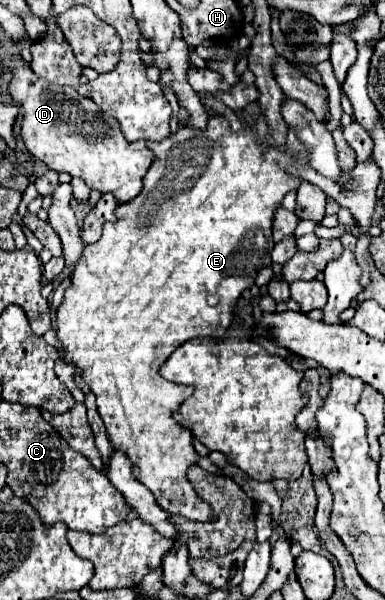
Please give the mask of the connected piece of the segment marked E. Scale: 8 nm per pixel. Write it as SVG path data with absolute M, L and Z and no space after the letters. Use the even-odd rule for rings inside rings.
M210 116L210 122L208 122L208 128L202 132L202 130L192 130L192 128L180 128L176 136L170 136L166 138L166 142L160 142L160 144L154 144L150 142L150 148L154 150L154 154L158 156L158 160L152 164L152 168L148 170L146 178L144 178L144 190L130 202L126 204L120 204L116 210L114 210L114 216L116 216L116 222L106 222L104 224L104 230L102 230L102 236L98 242L90 244L84 248L74 272L72 272L72 278L70 278L70 286L66 290L66 296L62 300L62 304L58 306L56 310L56 336L64 348L64 354L62 354L62 360L64 362L72 362L84 382L90 386L90 390L96 394L96 404L98 404L98 412L106 424L106 434L112 442L112 446L116 450L122 450L130 462L132 462L132 474L136 476L138 482L142 482L154 496L156 496L156 502L168 512L168 514L180 514L188 520L196 520L196 522L208 522L212 518L212 508L202 502L196 494L196 490L192 488L192 484L188 482L186 478L186 472L192 464L198 462L198 454L192 446L192 434L184 428L180 428L174 418L172 418L172 412L194 392L194 388L190 386L180 386L180 384L172 384L168 382L166 378L160 376L160 366L168 360L168 356L180 346L184 344L186 340L190 338L196 338L196 336L224 336L224 332L228 330L230 322L232 322L232 310L234 310L234 304L236 300L240 298L242 290L246 290L248 286L254 284L254 278L256 274L272 264L270 260L270 252L274 248L274 240L272 240L272 218L274 218L274 212L276 208L280 206L282 198L290 192L290 190L296 190L298 184L300 184L300 178L294 178L294 176L288 176L288 172L284 170L286 166L290 164L308 164L308 156L306 156L306 150L304 146L296 140L296 134L294 130L290 128L288 132L288 148L294 148L298 150L298 156L288 156L286 152L282 150L276 150L272 146L266 146L266 152L262 152L264 148L256 144L254 140L254 134L250 130L250 124L246 124L242 120L244 128L242 132L232 132L228 122L224 122L224 118L216 118L216 116ZM210 296L216 296L216 304L212 300L212 304L208 302Z

